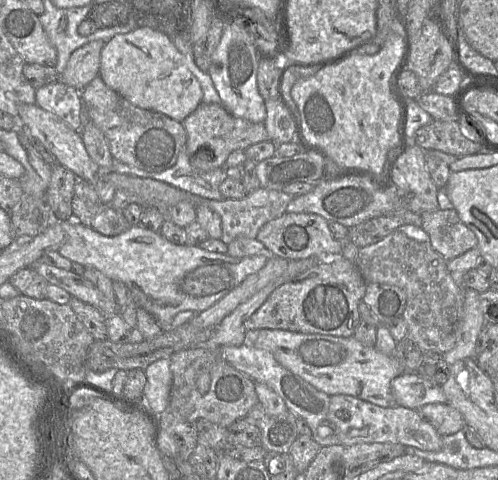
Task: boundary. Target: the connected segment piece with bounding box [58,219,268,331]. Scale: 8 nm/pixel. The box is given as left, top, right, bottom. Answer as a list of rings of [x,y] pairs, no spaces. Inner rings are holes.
[[[74,219],[60,223],[67,235],[66,243],[58,250],[60,255],[72,263],[76,262],[84,267],[93,267],[112,281],[125,283],[133,292],[135,303],[157,320],[162,331],[170,329],[170,322],[180,311],[201,312],[208,309],[249,275],[262,269],[268,260],[268,257],[264,255],[237,258],[228,254],[206,251],[198,246],[176,245],[165,239],[160,232],[153,232],[139,225],[130,226],[120,235],[108,237]]]

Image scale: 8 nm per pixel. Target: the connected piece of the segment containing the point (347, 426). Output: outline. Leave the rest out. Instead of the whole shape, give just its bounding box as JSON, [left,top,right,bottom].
[327,395,442,451]

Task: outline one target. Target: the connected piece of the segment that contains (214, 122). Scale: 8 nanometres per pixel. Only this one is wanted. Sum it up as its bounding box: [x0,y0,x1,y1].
[182,103,269,172]

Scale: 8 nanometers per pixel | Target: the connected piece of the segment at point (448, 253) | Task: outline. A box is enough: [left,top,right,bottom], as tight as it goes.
[421,209,478,261]

